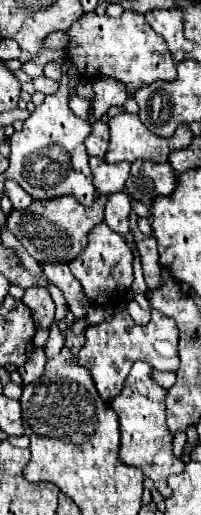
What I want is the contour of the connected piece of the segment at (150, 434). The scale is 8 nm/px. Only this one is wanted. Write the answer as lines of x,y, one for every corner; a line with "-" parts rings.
134,362
122,392
112,400
112,408
118,412
120,418
120,462
138,466
146,478
154,480
156,490
168,498
170,488
166,484
166,478
172,474
180,474
184,470
184,462
178,460
172,454
172,434
166,424
166,404
164,404
164,394
166,390
158,386
152,378
152,366
146,362

